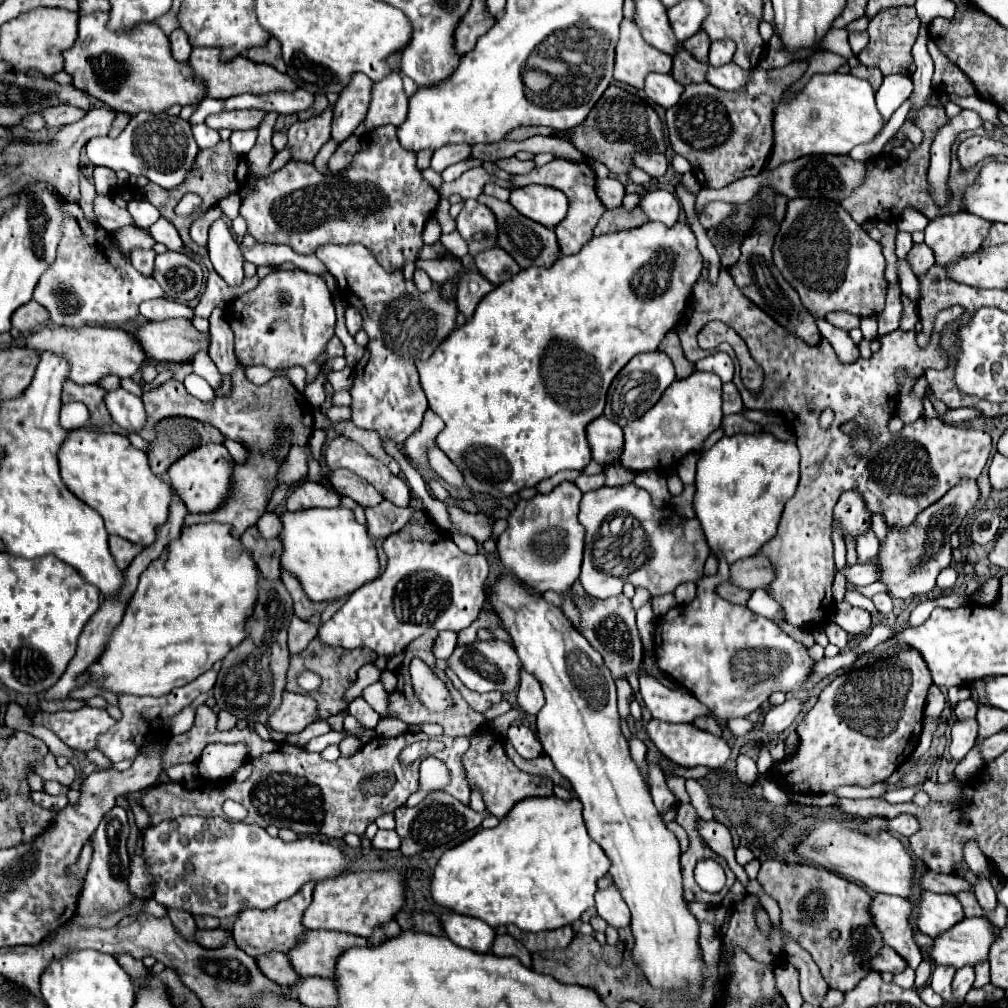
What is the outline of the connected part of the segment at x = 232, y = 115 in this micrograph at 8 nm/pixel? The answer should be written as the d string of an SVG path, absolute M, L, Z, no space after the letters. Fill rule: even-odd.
M233 110L233 112L211 114L211 116L207 116L205 124L213 130L221 130L221 128L251 130L251 128L259 128L259 124L263 122L265 116L267 116L267 112L263 112L263 110Z

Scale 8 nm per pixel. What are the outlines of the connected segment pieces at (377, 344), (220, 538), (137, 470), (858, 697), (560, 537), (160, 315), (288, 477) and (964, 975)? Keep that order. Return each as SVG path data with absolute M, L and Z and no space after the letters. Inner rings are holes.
M361 244L321 246L315 250L315 256L337 278L349 302L359 308L363 330L369 334L367 352L355 368L351 422L357 428L377 430L381 440L391 438L403 444L419 428L427 410L427 398L417 384L415 360L427 360L455 328L457 304L455 300L445 302L441 298L439 284L431 292L419 292L413 282L403 278L401 270L387 272Z
M207 522L183 526L179 538L171 540L165 554L143 570L139 586L125 608L123 622L111 634L111 642L99 662L95 662L87 672L89 682L97 684L101 680L101 688L107 692L127 692L137 696L163 696L177 686L193 682L203 672L211 670L217 660L223 660L231 648L245 640L245 624L253 616L257 594L259 568L251 550L231 534L229 524Z
M87 426L67 430L67 438L59 448L59 460L65 486L103 516L109 534L143 546L155 540L155 528L169 514L171 488L151 472L147 454L137 450L127 436Z
M913 648L899 650L895 656L881 658L871 666L851 670L835 678L819 696L817 704L807 712L803 722L797 726L799 748L791 758L783 758L767 772L781 790L791 794L825 794L839 786L871 786L875 782L887 780L915 750L921 730L923 730L923 708L927 698L927 688L933 684L931 672Z
M561 482L549 494L521 500L509 514L507 530L497 540L505 570L517 576L527 588L543 594L547 590L567 592L581 574L583 528L577 522L583 492L573 482Z
M159 298L159 300L147 300L139 306L141 316L145 320L167 320L167 318L193 318L193 308L187 304L169 300L169 298Z
M293 446L285 464L279 468L277 476L275 476L275 486L293 486L295 482L303 480L307 476L307 460L305 456L309 456L309 448L307 446Z
M959 968L955 978L953 978L953 1000L955 1000L955 1006L961 1006L965 1002L965 996L967 992L971 990L973 986L973 980L975 980L975 972L973 968Z

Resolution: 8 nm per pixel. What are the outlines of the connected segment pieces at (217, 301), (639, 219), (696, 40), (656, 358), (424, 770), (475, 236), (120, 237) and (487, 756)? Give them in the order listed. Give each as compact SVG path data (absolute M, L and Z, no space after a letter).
M211 272L207 276L207 284L205 284L205 292L195 308L195 316L201 316L201 318L209 318L211 316L211 310L213 308L223 308L227 306L229 302L237 300L241 294L255 288L259 282L257 275L252 278L245 278L240 286L237 288L231 288L229 284L223 282L223 278L217 274L217 272Z
M623 206L619 208L613 208L613 210L607 210L599 224L595 226L595 236L601 236L601 234L609 234L609 232L619 232L619 230L631 230L631 228L639 228L643 226L645 222L649 222L649 218L645 216L645 212L635 206L631 212L627 212Z
M699 30L695 36L691 36L691 38L687 38L683 42L683 48L689 50L699 62L707 62L709 46L711 46L711 40L709 40L709 36L707 36L705 30Z
M659 350L637 354L611 382L611 388L607 392L607 404L605 404L605 416L619 424L627 426L629 422L641 418L651 406L657 404L661 394L669 388L669 384L675 380L675 368L671 364L671 358Z
M435 756L423 758L421 766L419 766L419 790L409 796L407 806L419 804L429 792L439 790L439 788L447 786L449 782L451 782L449 768L439 758L435 758Z
M477 200L465 202L461 214L457 216L457 232L463 240L467 240L471 256L497 246L495 214Z
M125 226L117 232L117 244L121 250L125 252L131 252L133 248L145 248L149 250L155 240L151 238L151 234L143 228L137 228L137 226Z
M479 730L475 734L469 736L471 738L471 748L465 752L463 756L463 766L467 770L467 778L471 786L479 786L481 794L483 794L483 802L487 806L487 810L497 816L499 820L523 798L531 798L531 796L553 796L553 782L551 778L545 776L533 776L527 774L519 768L515 768L515 764L507 758L505 750L503 750L503 738L493 734L493 732L485 732Z

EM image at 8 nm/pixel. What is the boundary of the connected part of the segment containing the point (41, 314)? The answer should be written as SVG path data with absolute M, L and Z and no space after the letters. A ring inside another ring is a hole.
M31 300L31 302L23 304L21 308L17 308L11 320L13 320L13 326L15 326L19 332L29 334L29 332L41 328L43 324L47 324L49 312L47 312L41 304L37 304L35 300Z

